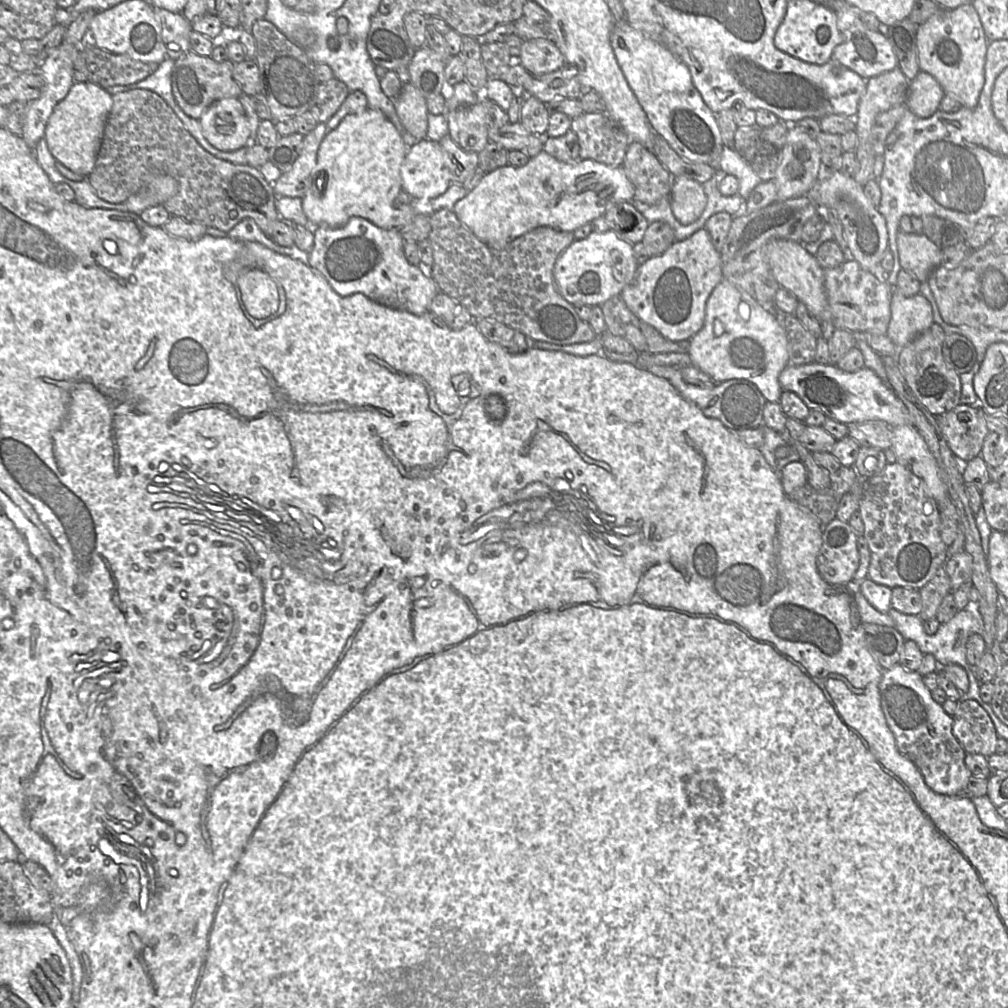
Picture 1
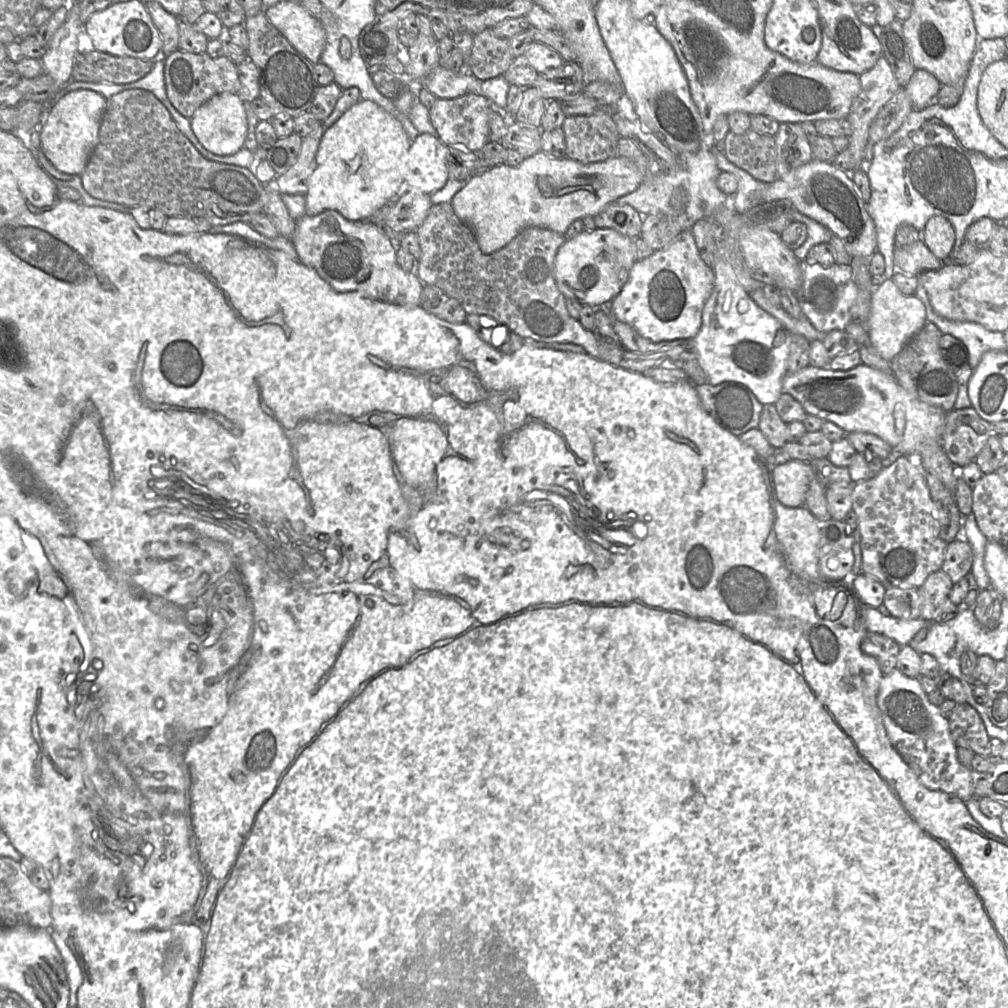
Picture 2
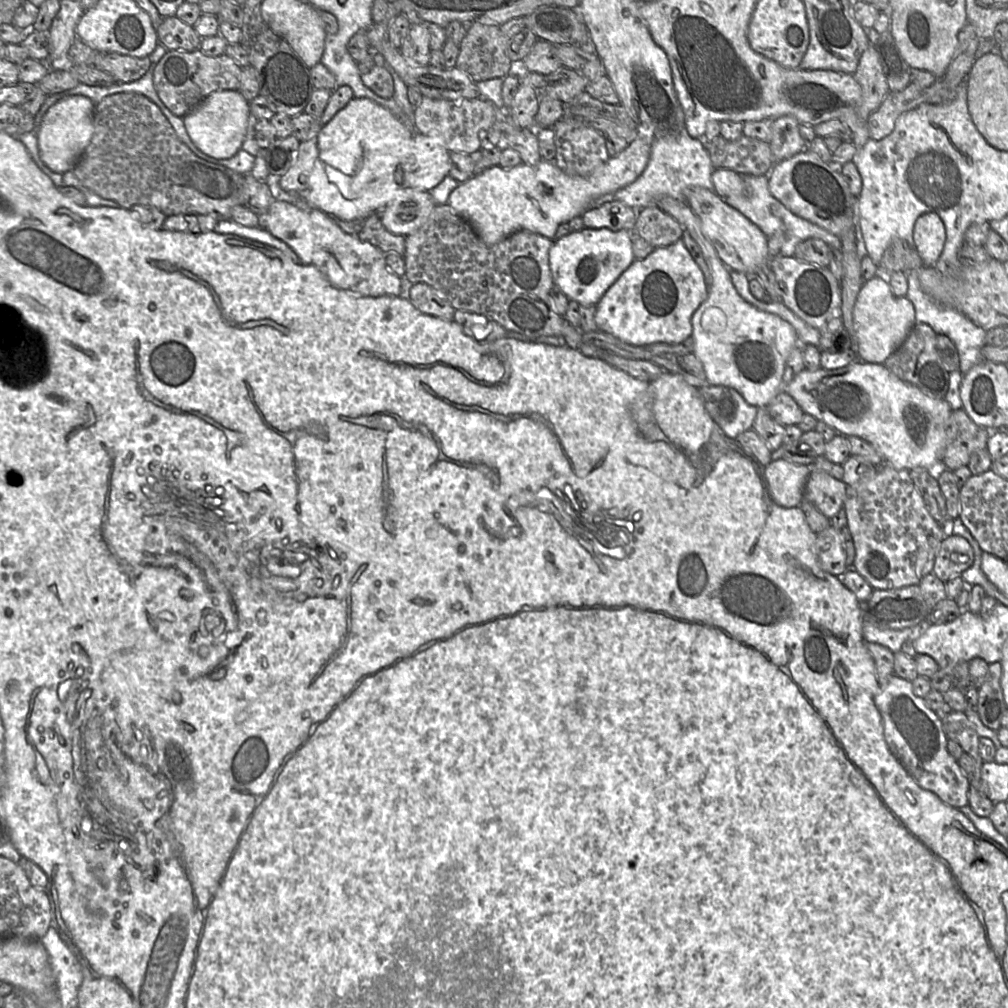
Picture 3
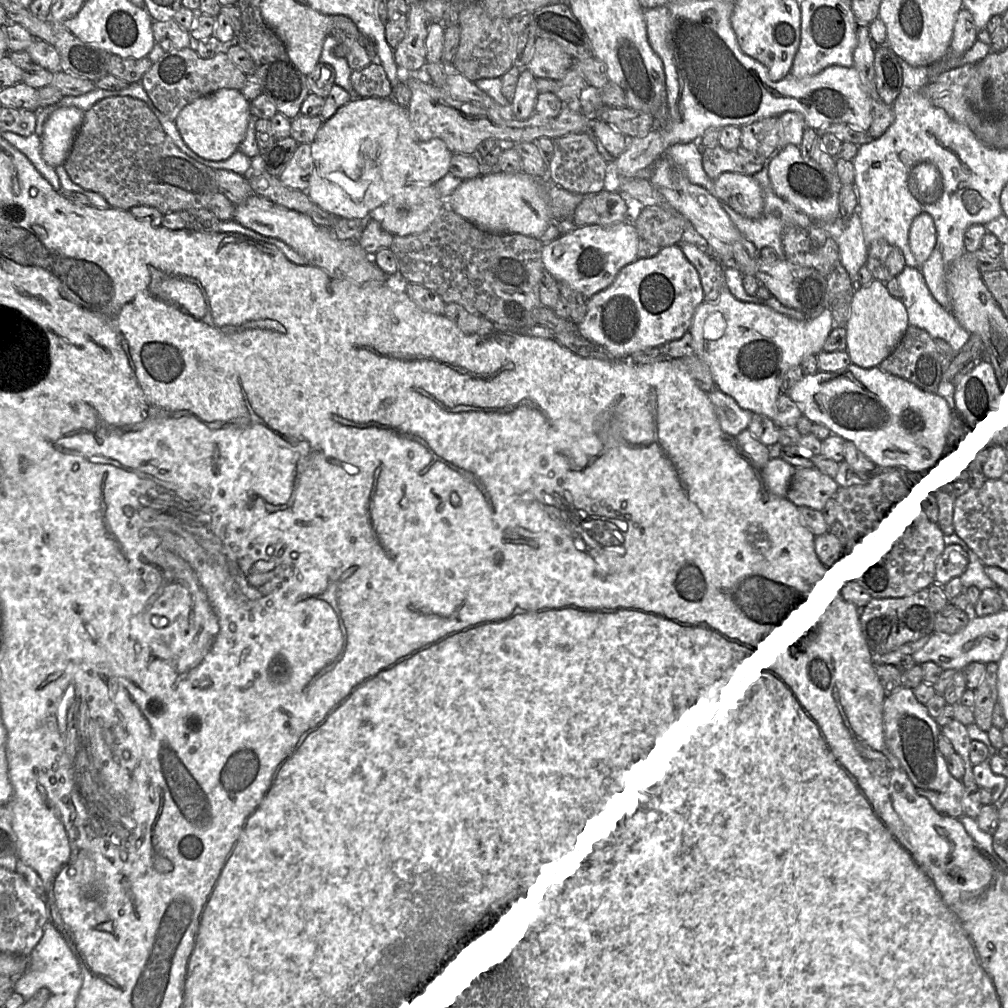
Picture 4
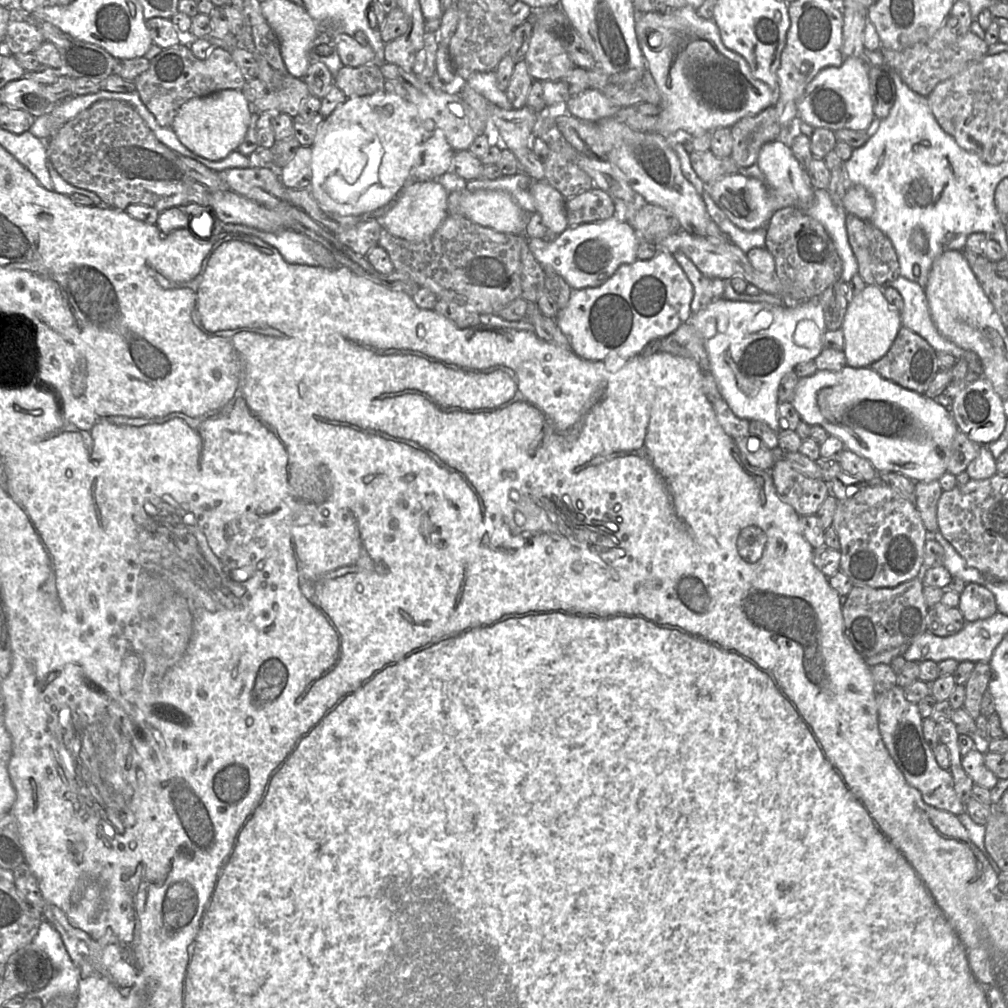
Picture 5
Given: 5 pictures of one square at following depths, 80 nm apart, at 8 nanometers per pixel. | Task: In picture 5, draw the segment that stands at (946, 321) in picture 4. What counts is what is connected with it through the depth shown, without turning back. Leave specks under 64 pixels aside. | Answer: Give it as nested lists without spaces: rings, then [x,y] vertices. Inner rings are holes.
[[[902,276],[890,281],[887,286],[896,289],[903,299],[901,312],[902,326],[910,329],[924,338],[936,352],[946,352],[956,358],[965,359],[968,371],[982,376],[981,362],[978,355],[967,351],[948,340],[938,331],[931,317],[924,288],[916,281],[908,280]]]

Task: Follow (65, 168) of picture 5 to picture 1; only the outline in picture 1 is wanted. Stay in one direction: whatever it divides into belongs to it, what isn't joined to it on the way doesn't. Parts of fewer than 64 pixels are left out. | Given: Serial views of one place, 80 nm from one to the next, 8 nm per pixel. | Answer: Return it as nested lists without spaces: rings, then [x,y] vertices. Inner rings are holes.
[[[131,89],[112,97],[113,106],[105,125],[101,148],[93,171],[88,175],[98,197],[110,203],[123,203],[141,188],[147,178],[169,175],[179,184],[178,193],[163,204],[171,216],[179,216],[226,233],[243,219],[251,218],[270,239],[273,223],[281,219],[275,208],[278,196],[258,168],[221,160],[207,152],[184,127],[166,101],[151,90]]]

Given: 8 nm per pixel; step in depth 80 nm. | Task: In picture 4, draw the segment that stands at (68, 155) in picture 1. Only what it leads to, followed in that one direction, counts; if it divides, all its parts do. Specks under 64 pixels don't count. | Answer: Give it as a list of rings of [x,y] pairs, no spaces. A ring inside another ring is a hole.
[[[62,107],[52,112],[44,123],[41,155],[51,167],[56,168],[64,164],[85,112],[76,107]]]

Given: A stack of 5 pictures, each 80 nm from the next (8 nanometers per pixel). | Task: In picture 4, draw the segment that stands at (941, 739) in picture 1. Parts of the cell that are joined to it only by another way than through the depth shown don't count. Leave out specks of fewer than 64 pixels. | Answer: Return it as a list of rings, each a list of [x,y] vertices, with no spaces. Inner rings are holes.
[[[901,684],[887,691],[883,700],[882,717],[885,743],[914,786],[920,789],[920,794],[941,813],[956,818],[964,815],[962,781],[949,773],[946,759],[937,745],[939,726],[926,707],[916,699],[913,690]]]

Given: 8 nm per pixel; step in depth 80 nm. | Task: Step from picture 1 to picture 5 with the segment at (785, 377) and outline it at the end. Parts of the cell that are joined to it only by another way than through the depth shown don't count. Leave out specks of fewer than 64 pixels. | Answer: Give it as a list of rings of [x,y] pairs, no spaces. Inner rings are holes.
[[[846,365],[839,371],[818,370],[811,376],[800,378],[790,402],[802,422],[823,427],[829,436],[840,439],[846,449],[867,459],[878,473],[897,472],[915,482],[929,482],[938,480],[947,472],[949,450],[957,433],[951,412],[925,394],[882,378],[870,367]]]

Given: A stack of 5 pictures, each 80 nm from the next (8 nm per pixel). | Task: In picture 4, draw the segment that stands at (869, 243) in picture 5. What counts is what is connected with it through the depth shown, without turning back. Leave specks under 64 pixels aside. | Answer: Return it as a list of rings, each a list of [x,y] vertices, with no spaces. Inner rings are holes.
[[[877,239],[868,246],[866,267],[873,279],[887,283],[896,278],[906,267],[901,250],[883,239]]]

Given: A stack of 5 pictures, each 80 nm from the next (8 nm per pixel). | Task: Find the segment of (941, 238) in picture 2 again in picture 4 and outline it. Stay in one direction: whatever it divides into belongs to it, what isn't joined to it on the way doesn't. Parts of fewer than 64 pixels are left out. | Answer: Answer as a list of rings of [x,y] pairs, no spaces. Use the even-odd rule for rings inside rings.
[[[920,214],[913,221],[909,232],[909,243],[919,268],[932,254],[937,241],[937,231],[933,218]]]

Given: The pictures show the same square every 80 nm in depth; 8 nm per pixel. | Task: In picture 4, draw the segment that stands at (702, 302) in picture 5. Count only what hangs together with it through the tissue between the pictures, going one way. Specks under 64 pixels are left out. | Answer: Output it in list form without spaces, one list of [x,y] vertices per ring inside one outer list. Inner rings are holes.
[[[682,240],[680,246],[685,257],[699,274],[704,294],[703,302],[718,298],[721,291],[726,287],[723,264],[693,243]]]

